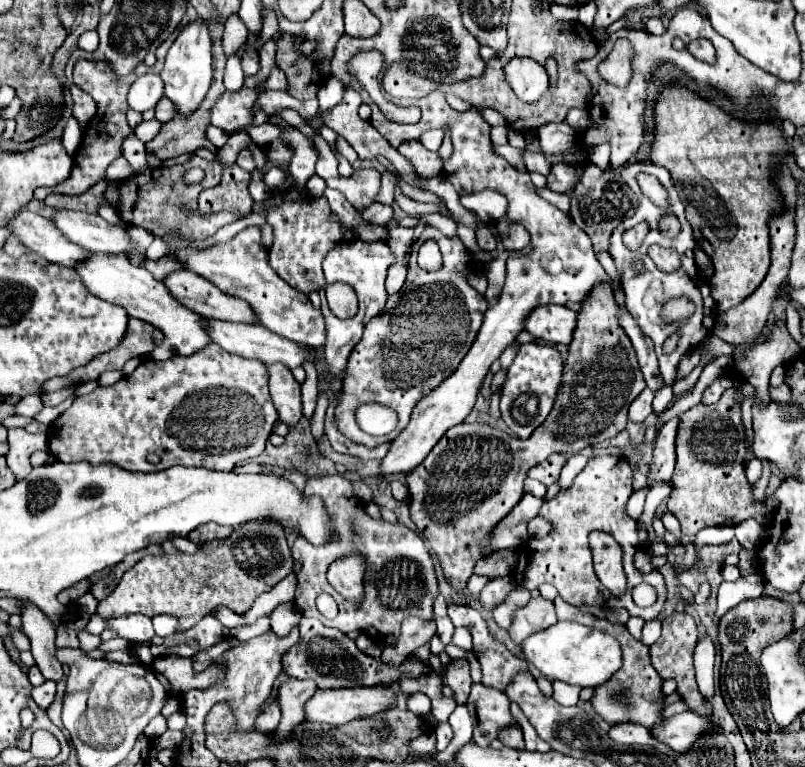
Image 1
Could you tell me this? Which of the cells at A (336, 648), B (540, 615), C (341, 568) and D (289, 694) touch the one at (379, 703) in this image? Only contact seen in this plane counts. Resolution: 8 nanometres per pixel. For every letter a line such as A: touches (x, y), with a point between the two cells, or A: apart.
A: touches (353, 686)
B: apart
C: apart
D: touches (304, 703)

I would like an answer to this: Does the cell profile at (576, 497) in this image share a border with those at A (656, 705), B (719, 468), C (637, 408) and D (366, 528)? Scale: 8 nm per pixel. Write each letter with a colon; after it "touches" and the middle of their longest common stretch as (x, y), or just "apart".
A: touches (568, 601)
B: apart
C: apart
D: apart

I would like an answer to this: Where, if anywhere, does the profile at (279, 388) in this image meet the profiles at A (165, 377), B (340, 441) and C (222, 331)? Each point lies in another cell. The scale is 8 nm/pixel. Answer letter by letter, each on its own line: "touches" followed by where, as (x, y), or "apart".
A: touches (270, 393)
B: apart
C: touches (282, 363)

